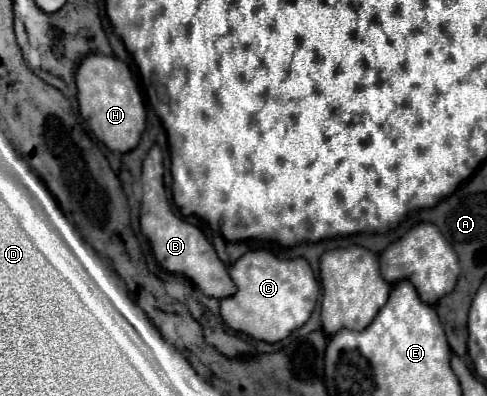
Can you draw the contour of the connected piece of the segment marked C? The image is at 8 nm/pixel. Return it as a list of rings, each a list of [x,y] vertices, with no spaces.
[[[253,250],[243,254],[229,272],[237,284],[237,294],[221,300],[221,316],[231,330],[275,344],[309,320],[319,296],[319,284],[305,258],[279,260],[267,250]]]

